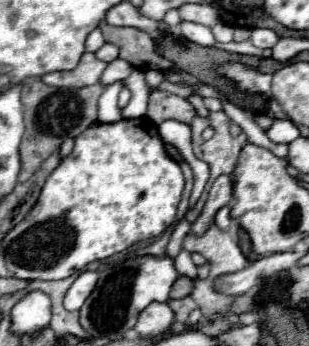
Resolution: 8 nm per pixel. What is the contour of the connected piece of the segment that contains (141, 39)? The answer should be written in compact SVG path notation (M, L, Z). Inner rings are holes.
M104 25L102 33L104 33L106 43L112 43L120 49L120 59L128 61L136 69L142 69L142 71L156 69L162 73L174 69L174 63L170 63L168 59L156 53L154 39L146 31L136 29L136 27Z

